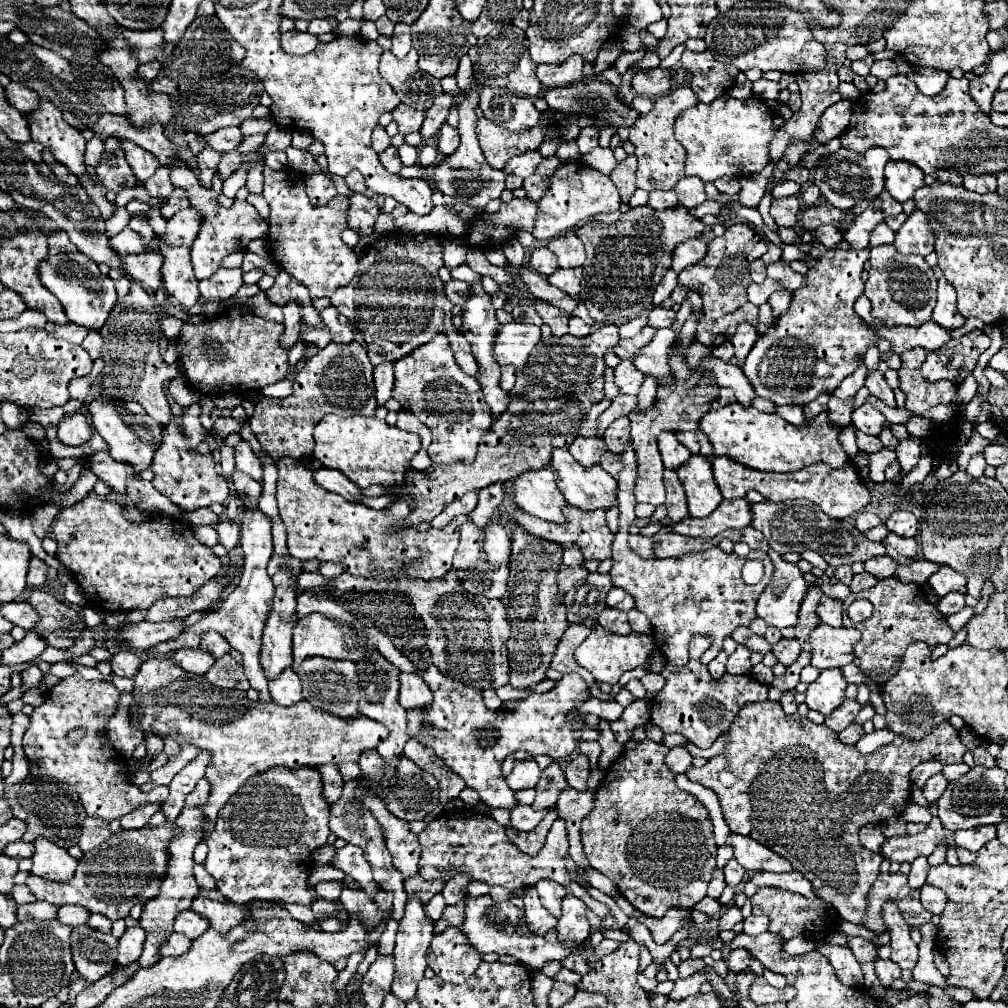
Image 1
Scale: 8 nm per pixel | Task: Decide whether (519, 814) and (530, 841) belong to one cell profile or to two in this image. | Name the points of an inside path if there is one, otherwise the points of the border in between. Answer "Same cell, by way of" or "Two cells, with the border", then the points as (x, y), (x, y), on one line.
Two cells, with the border (511, 827), (519, 832), (531, 832), (531, 830), (534, 830), (539, 825), (539, 822), (543, 821), (543, 818), (550, 811)

